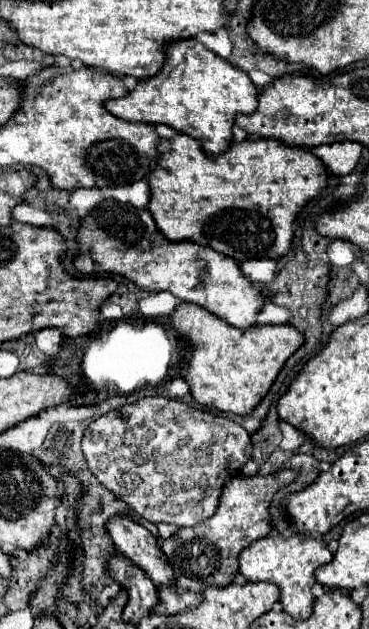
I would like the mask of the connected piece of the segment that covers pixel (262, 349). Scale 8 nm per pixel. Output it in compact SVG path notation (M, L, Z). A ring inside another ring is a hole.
M196 303L178 305L168 319L180 337L186 339L188 355L184 367L180 367L180 375L190 385L194 401L236 415L248 415L258 405L284 361L304 343L304 337L290 325L252 325L238 329Z

